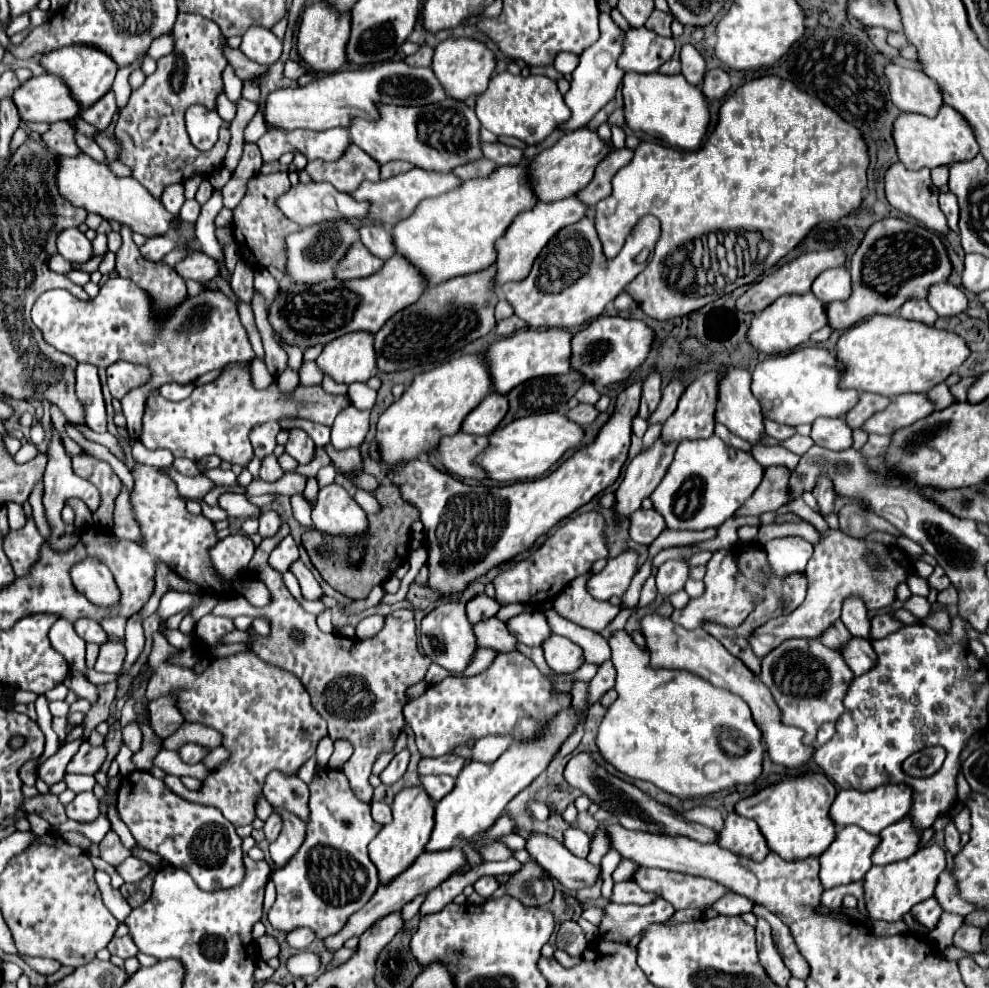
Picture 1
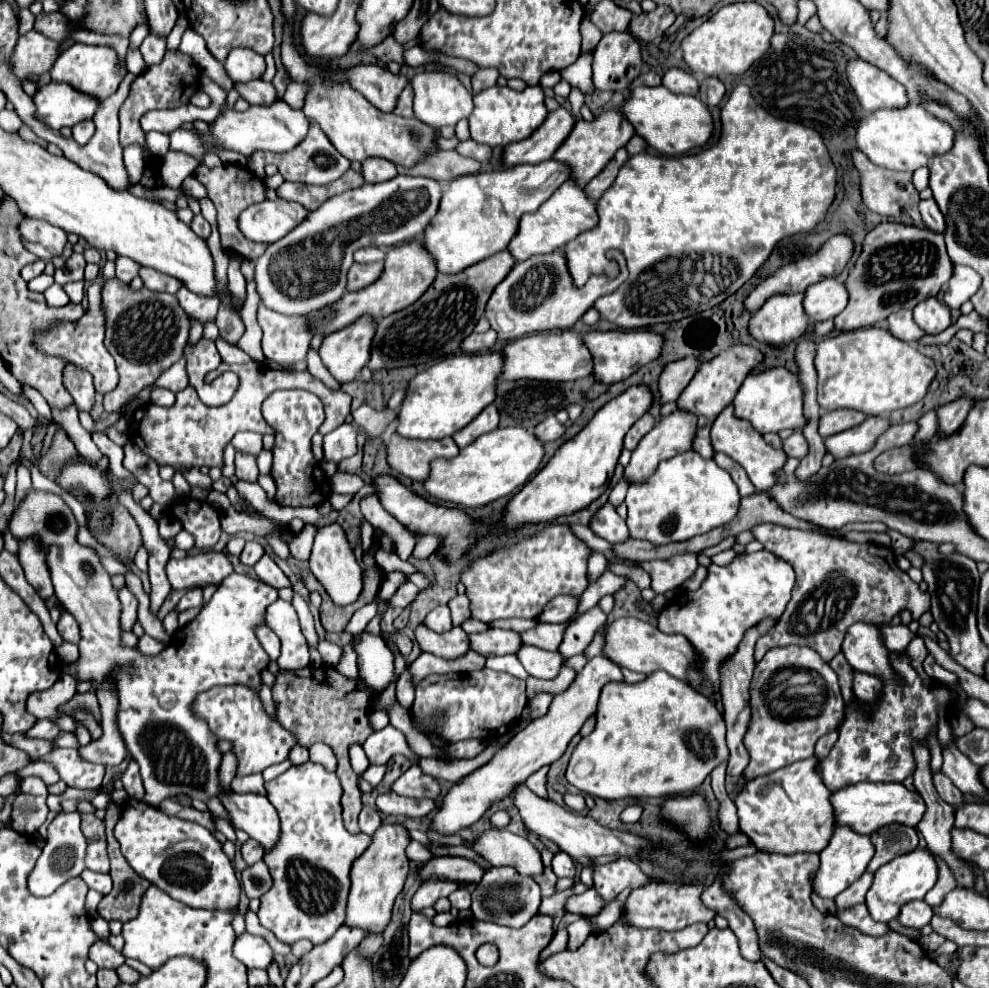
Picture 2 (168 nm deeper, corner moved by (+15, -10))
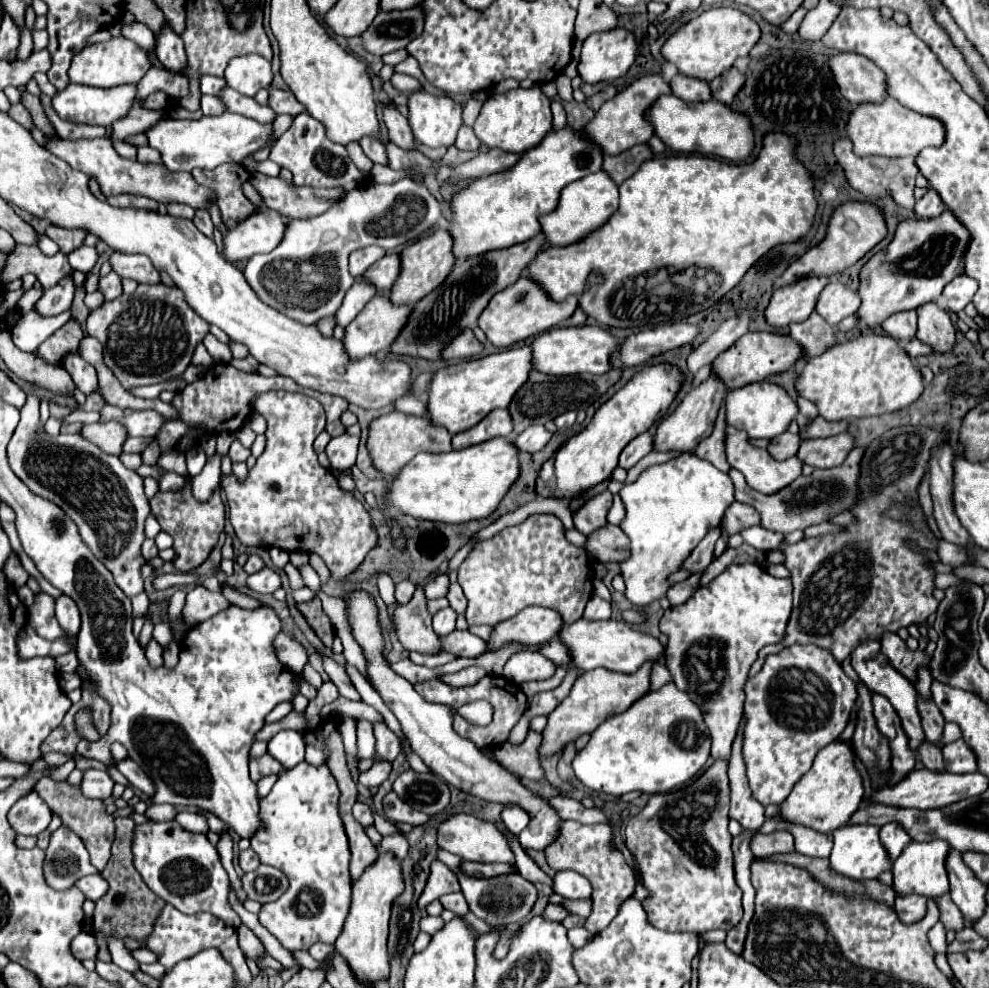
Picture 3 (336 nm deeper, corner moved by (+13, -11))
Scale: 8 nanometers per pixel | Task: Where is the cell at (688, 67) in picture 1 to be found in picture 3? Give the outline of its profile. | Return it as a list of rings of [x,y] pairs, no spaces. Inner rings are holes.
[[[678,73],[672,81],[670,81],[670,87],[672,87],[672,93],[680,99],[686,99],[686,101],[710,101],[712,95],[710,95],[710,87],[706,81],[698,81],[698,79],[692,79],[692,77],[686,77],[682,73]]]

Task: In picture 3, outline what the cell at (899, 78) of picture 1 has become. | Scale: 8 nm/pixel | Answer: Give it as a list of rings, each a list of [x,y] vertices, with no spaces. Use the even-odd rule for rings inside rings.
[[[836,53],[830,59],[830,69],[840,93],[852,105],[882,103],[888,97],[886,73],[858,53]]]

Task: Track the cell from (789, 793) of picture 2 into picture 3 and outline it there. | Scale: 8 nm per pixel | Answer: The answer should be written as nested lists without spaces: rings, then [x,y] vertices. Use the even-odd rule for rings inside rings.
[[[834,741],[818,751],[810,771],[794,785],[792,793],[780,803],[780,821],[788,825],[804,825],[818,833],[832,833],[846,825],[854,811],[858,811],[864,797],[864,783],[854,767],[850,743]]]

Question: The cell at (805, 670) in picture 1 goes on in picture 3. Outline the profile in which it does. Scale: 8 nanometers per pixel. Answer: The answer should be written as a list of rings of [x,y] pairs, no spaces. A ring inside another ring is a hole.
[[[792,645],[776,655],[768,655],[760,673],[746,681],[744,693],[746,727],[742,755],[746,761],[746,775],[750,781],[752,797],[764,807],[772,803],[780,805],[790,795],[794,783],[810,769],[816,753],[828,743],[836,741],[848,725],[856,701],[856,685],[842,671],[840,663],[836,663],[834,657],[826,653],[826,649],[818,649],[816,645]]]

